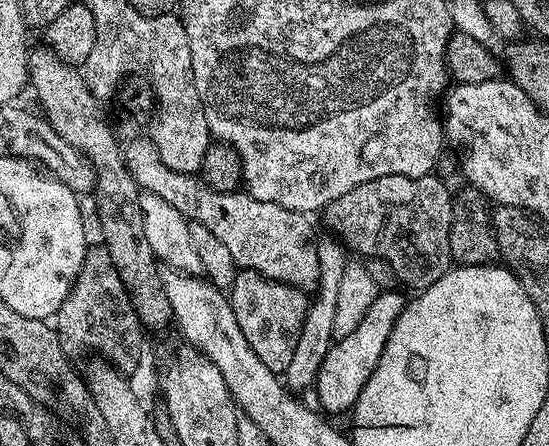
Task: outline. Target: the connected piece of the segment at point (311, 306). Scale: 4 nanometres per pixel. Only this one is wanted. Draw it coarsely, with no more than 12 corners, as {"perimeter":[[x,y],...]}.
{"perimeter":[[315,241],[319,288],[307,306],[286,388],[310,390],[336,340],[337,287],[349,253]]}

